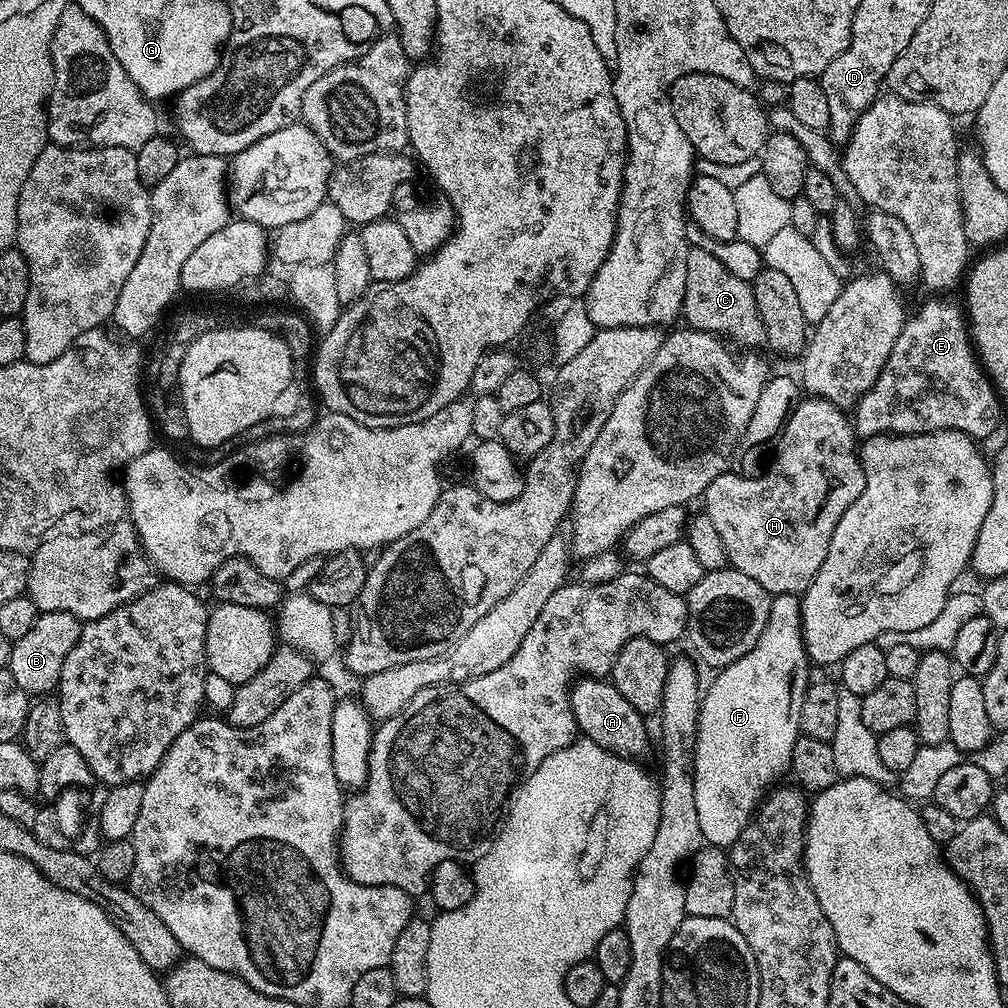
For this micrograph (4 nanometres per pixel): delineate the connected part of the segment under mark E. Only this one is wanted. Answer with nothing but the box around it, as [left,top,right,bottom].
[854,298,1002,438]

